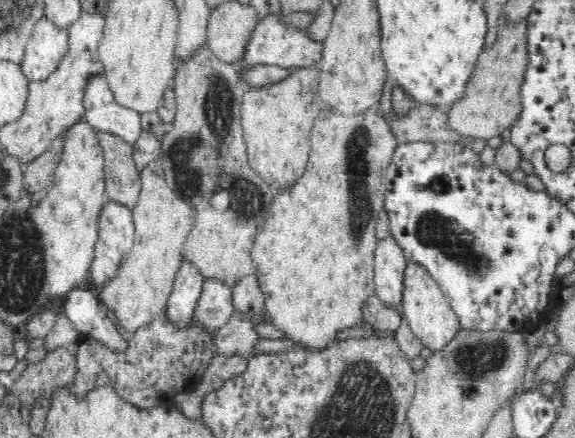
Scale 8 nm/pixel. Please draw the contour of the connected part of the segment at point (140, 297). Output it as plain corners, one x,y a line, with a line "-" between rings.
147,164
139,176
141,193
135,209
132,209
132,220
137,229
134,244
115,279
97,289
99,302
113,311
118,324
131,333
151,323
167,304
181,263
185,260
185,241
192,232
197,215
195,207
177,197
171,186
167,185
157,164

